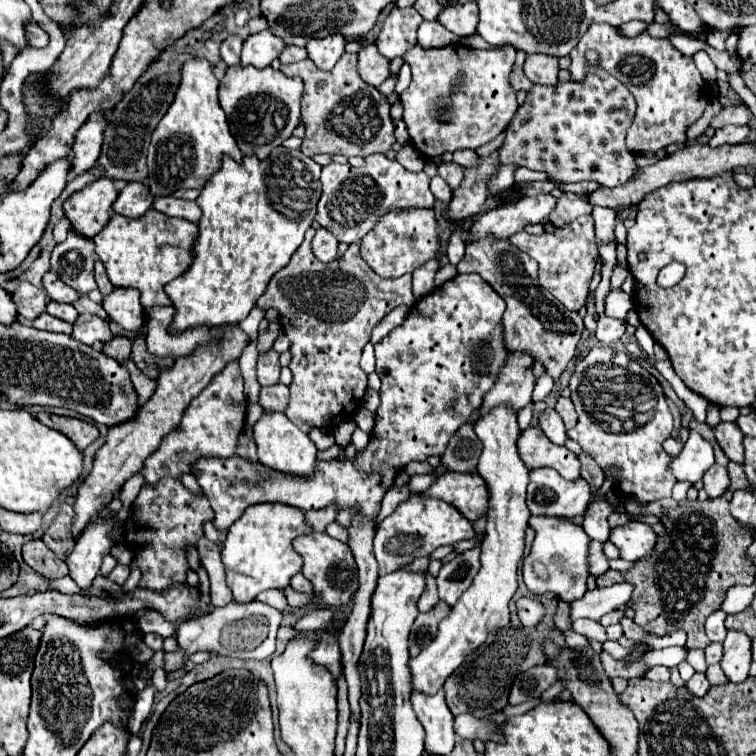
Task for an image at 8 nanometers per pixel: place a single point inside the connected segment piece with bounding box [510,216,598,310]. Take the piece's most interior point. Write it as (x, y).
(567, 259)

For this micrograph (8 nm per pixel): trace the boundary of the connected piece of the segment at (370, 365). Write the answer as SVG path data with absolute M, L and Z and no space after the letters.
M368 342L364 346L364 352L362 352L360 366L367 375L375 371L375 355L374 355L374 344Z

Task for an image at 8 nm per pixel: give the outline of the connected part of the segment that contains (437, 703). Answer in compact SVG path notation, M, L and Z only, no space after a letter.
M414 690L410 696L412 708L426 730L426 752L450 754L454 748L454 716L444 700L444 690L436 694L424 694Z

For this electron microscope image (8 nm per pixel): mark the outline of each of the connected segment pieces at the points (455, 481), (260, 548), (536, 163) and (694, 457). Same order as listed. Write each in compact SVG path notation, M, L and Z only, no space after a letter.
M446 472L424 492L424 496L434 496L454 504L470 522L474 522L486 516L490 490L484 478L476 472Z
M280 502L254 504L236 520L222 546L222 564L226 570L226 584L234 594L234 602L248 604L268 588L286 588L290 578L300 572L302 558L292 550L292 540L312 528L304 522L304 512Z
M588 50L586 60L590 70L582 82L558 82L556 86L546 86L546 84L532 86L532 90L526 96L526 102L516 110L514 118L504 130L506 138L498 150L500 166L514 164L514 166L538 170L538 172L544 172L550 182L556 182L556 184L594 180L600 186L608 186L608 188L620 186L636 174L638 170L636 158L632 152L628 152L624 142L626 130L634 118L636 102L630 90L620 80L608 76L606 71L598 66L597 52Z
M690 434L682 452L672 460L672 474L676 480L696 484L712 464L714 464L712 446L702 436Z

